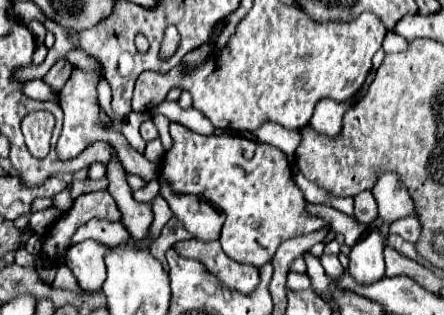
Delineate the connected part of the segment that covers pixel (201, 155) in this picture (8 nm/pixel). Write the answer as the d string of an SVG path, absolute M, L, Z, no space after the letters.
M173 122L169 126L169 132L174 140L174 146L162 160L160 180L168 182L174 192L196 194L226 214L220 244L224 254L230 256L232 260L260 268L272 260L276 248L284 240L298 234L318 232L320 228L328 226L328 222L324 222L320 216L312 216L308 210L304 210L306 198L292 180L292 172L286 162L286 156L278 148L240 136L200 136Z

